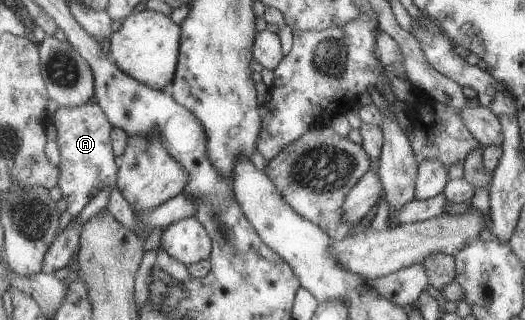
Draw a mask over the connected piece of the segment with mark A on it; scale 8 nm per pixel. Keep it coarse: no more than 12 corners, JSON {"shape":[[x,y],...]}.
{"shape":[[100,105],[58,107],[57,186],[78,217],[99,190],[142,231],[117,187],[113,126]]}

